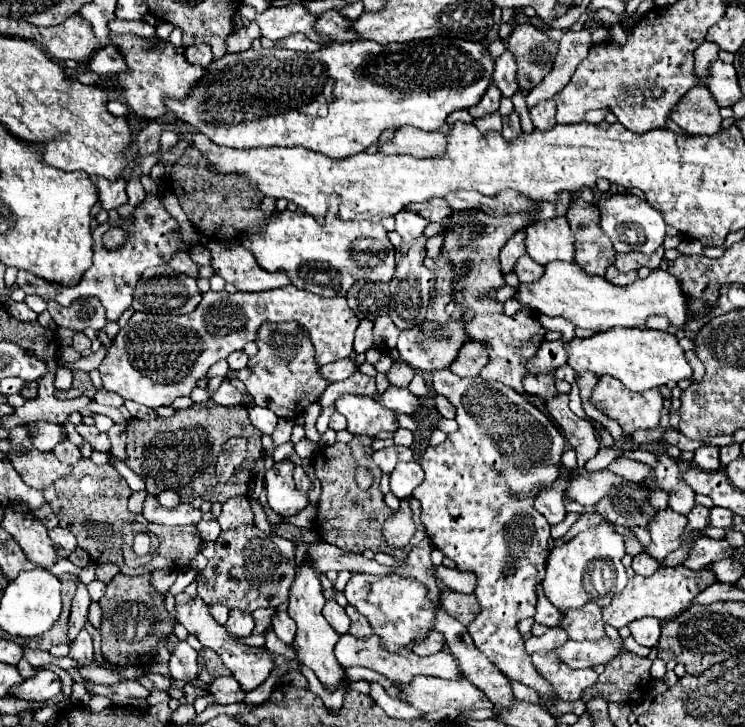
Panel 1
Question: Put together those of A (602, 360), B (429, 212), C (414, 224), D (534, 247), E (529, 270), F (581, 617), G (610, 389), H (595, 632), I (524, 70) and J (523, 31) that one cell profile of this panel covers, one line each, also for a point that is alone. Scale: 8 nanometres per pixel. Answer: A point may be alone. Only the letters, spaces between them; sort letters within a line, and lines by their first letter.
A
B
C
D
E
F H
G
I J

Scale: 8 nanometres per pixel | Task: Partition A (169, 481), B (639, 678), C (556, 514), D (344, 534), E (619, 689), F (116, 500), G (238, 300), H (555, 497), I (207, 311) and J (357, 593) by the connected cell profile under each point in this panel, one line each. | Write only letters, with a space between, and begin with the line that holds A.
A
B E
C H
D
F
G I
J

